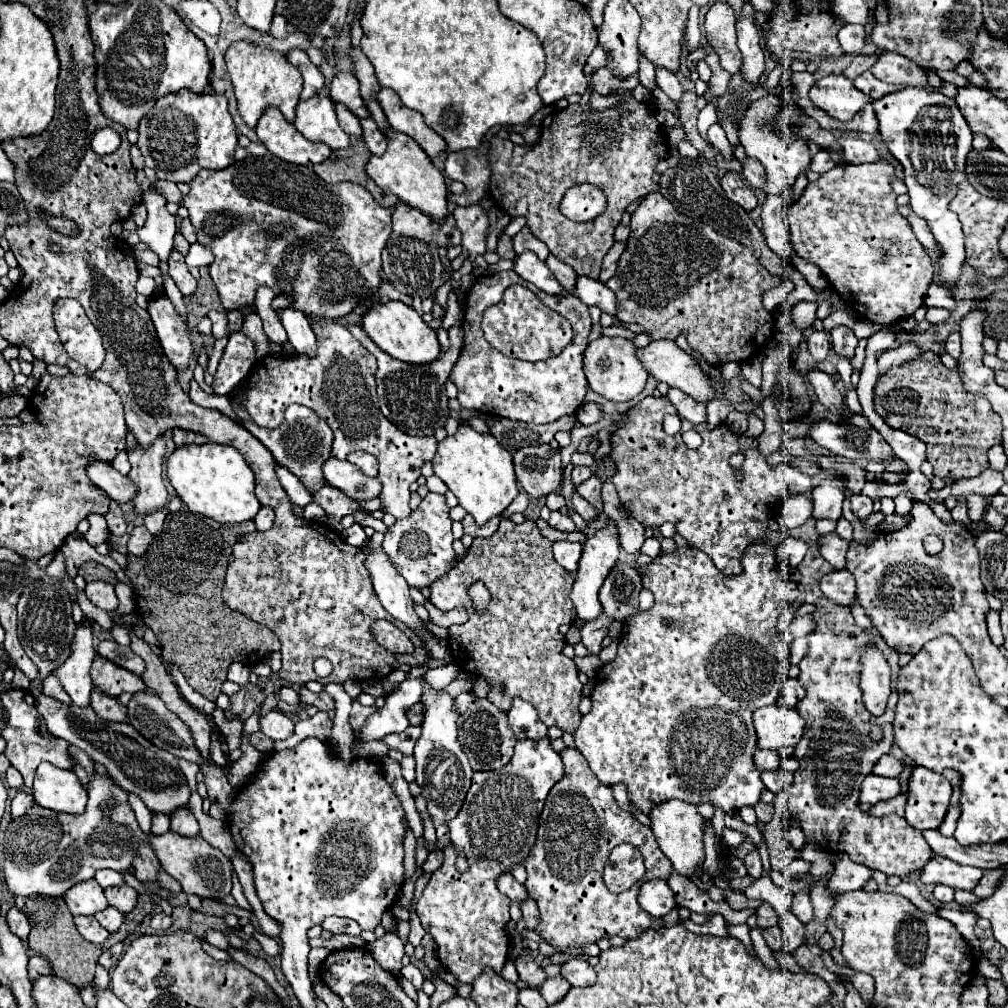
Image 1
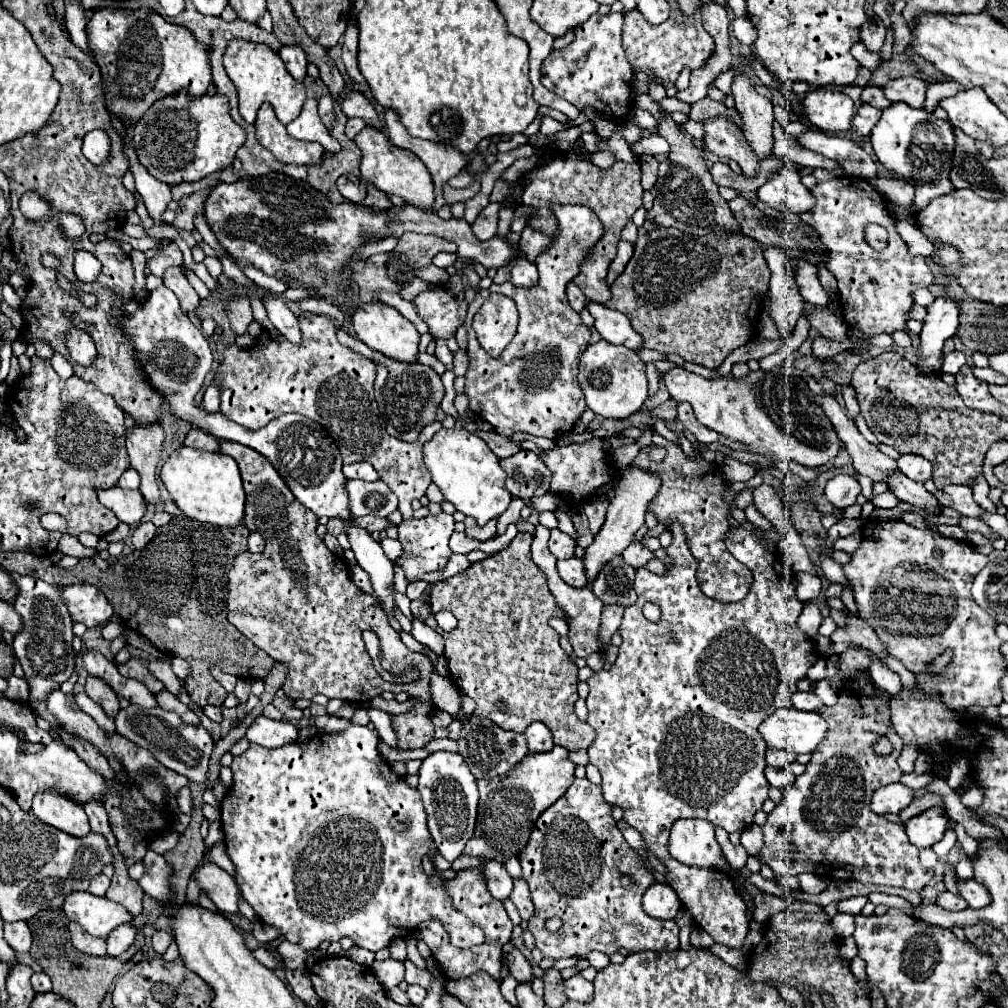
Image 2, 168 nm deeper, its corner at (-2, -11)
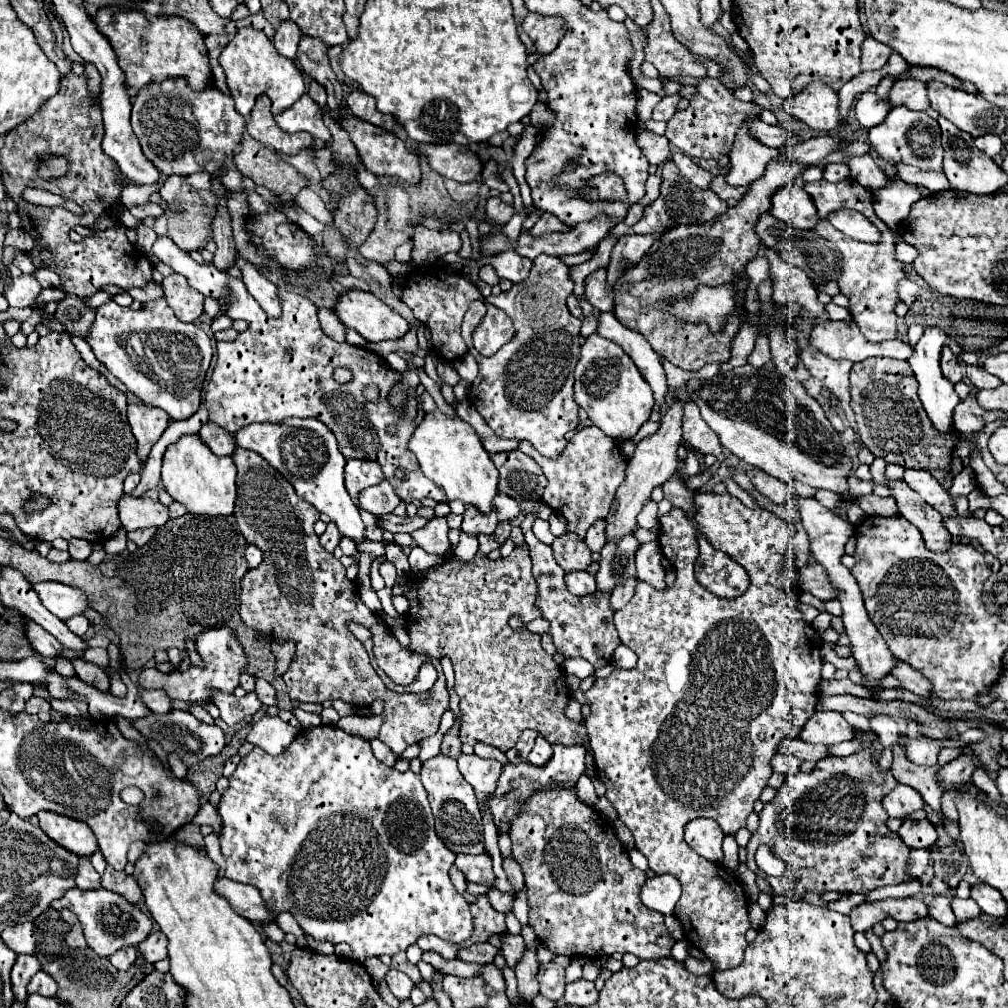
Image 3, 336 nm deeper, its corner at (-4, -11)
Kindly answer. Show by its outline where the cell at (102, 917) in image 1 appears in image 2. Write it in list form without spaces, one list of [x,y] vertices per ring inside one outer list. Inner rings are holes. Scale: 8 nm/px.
[[[120,925],[120,929],[114,929],[112,933],[108,933],[106,943],[108,943],[108,955],[116,957],[122,951],[126,951],[136,937],[136,927],[134,925]]]

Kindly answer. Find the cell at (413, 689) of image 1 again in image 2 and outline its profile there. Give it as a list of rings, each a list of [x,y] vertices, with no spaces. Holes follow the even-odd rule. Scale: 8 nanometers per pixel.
[[[352,725],[342,733],[318,733],[310,739],[310,743],[304,743],[304,745],[284,745],[278,749],[266,749],[262,745],[252,743],[242,755],[236,755],[230,765],[234,771],[234,783],[222,801],[222,833],[224,833],[228,855],[232,863],[236,865],[236,873],[238,873],[236,883],[244,899],[256,911],[258,919],[282,931],[282,939],[300,945],[304,951],[316,949],[322,941],[340,941],[342,937],[350,937],[358,947],[378,951],[378,949],[388,947],[392,939],[406,937],[408,929],[418,927],[426,919],[440,919],[446,931],[450,933],[452,945],[456,947],[464,949],[464,947],[482,945],[484,933],[452,907],[448,895],[444,893],[444,881],[436,873],[432,877],[424,875],[422,871],[424,853],[428,851],[436,853],[436,845],[426,827],[426,811],[424,811],[418,791],[410,789],[404,777],[394,775],[390,765],[380,759],[380,753],[378,753],[380,741],[382,739],[376,729],[368,729],[366,725]]]

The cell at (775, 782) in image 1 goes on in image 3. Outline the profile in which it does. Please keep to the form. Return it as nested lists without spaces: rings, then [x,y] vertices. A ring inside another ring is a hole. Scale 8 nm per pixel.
[[[776,753],[772,757],[772,769],[782,775],[796,775],[800,771],[800,761],[796,757],[786,757],[782,753]]]

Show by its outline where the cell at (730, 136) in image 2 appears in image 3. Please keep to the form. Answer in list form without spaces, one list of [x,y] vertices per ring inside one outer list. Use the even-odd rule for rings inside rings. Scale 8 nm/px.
[[[702,77],[696,85],[696,93],[690,99],[688,109],[676,111],[674,117],[666,123],[664,135],[672,145],[676,145],[684,155],[692,159],[720,159],[732,151],[732,143],[736,131],[742,127],[742,121],[750,117],[750,113],[762,113],[764,107],[758,103],[738,101],[718,79]]]

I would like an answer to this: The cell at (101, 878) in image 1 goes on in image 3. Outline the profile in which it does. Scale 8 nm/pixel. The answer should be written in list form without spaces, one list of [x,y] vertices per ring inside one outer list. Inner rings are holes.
[[[82,859],[76,871],[76,887],[80,889],[98,889],[100,887],[100,875],[92,867],[88,859]]]

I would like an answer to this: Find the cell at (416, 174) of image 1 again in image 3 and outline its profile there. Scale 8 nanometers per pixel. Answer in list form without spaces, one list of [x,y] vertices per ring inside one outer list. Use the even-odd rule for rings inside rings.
[[[352,115],[340,119],[340,125],[342,125],[342,129],[348,131],[350,141],[358,149],[360,161],[366,165],[368,171],[372,171],[374,175],[392,175],[392,177],[398,177],[402,181],[408,181],[410,185],[416,185],[420,181],[418,155],[412,149],[408,149],[406,143],[400,137],[396,137],[394,133],[390,133],[390,131],[386,131],[382,127],[376,127],[376,125],[368,123],[368,121],[352,117]]]

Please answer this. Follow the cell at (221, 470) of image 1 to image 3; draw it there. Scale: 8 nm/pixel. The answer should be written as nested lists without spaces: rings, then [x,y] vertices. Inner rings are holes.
[[[184,435],[176,443],[166,447],[166,453],[162,457],[162,483],[164,489],[172,495],[174,501],[186,505],[186,509],[194,515],[230,515],[234,511],[236,501],[236,467],[232,457],[218,457],[210,451],[210,447],[198,437],[198,435]]]

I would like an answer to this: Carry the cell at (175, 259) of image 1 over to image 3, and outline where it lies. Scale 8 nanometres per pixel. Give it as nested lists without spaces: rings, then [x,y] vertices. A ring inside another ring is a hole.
[[[174,273],[170,277],[162,279],[162,289],[164,289],[164,299],[168,305],[174,309],[176,317],[184,323],[194,323],[202,315],[202,305],[204,305],[204,295],[192,289],[186,281],[186,277]]]

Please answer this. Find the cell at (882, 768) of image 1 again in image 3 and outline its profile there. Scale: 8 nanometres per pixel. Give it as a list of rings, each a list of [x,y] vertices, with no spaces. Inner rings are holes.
[[[960,755],[958,759],[950,761],[948,765],[944,765],[938,771],[938,779],[940,779],[942,789],[950,789],[950,787],[954,787],[958,783],[970,781],[972,773],[978,767],[984,767],[984,765],[982,765],[982,761],[976,755]]]

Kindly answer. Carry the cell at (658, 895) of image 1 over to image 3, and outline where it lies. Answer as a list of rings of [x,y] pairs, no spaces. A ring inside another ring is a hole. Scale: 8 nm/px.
[[[670,873],[654,875],[642,885],[640,901],[652,911],[670,915],[674,911],[674,905],[680,899],[680,893],[682,893],[680,881],[674,875]]]

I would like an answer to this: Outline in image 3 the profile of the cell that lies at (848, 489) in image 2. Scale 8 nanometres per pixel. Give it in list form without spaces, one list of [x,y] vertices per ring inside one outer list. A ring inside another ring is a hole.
[[[852,475],[852,477],[848,479],[848,485],[850,485],[850,493],[852,493],[852,495],[868,495],[868,493],[872,493],[872,489],[874,489],[874,483],[872,483],[872,481],[862,481],[862,479],[858,479],[856,475]]]

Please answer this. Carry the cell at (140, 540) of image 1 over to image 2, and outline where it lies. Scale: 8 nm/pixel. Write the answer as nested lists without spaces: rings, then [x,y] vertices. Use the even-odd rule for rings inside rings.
[[[142,523],[142,525],[132,533],[132,543],[134,543],[136,549],[144,549],[154,535],[156,535],[154,523]]]

